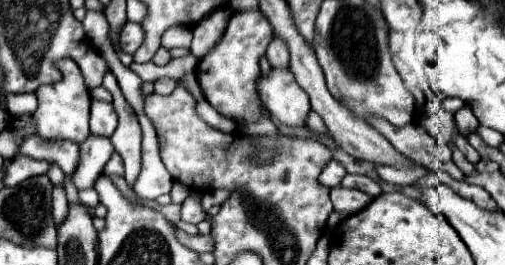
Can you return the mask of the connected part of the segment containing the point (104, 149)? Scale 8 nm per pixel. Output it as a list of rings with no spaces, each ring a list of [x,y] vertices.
[[[90,135],[84,143],[80,143],[80,159],[78,159],[76,171],[70,175],[72,183],[78,189],[90,189],[94,179],[102,173],[112,153],[114,153],[114,147],[108,137]]]

